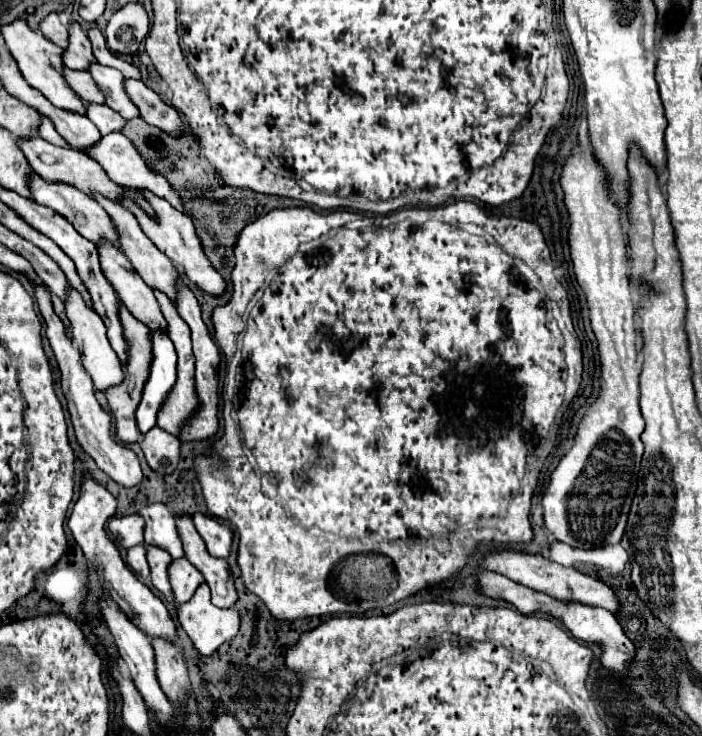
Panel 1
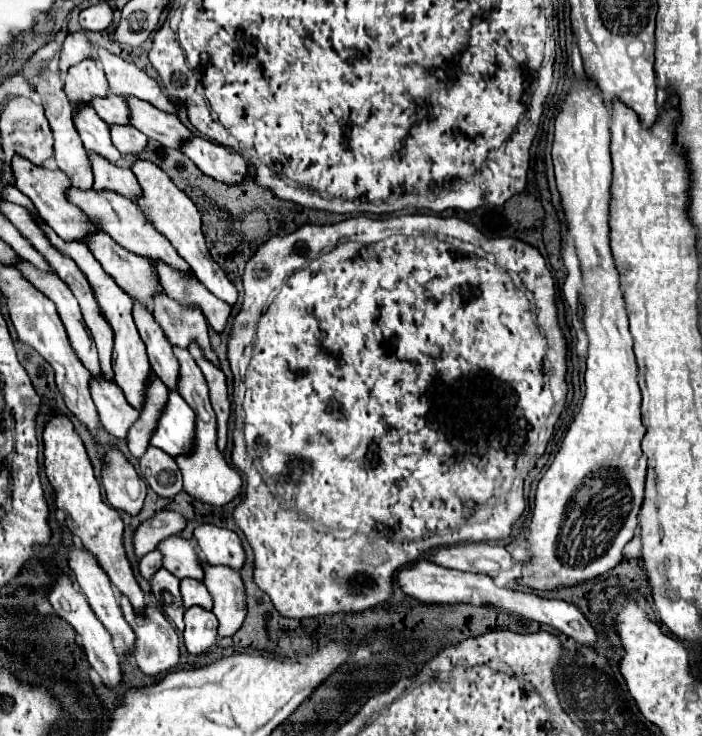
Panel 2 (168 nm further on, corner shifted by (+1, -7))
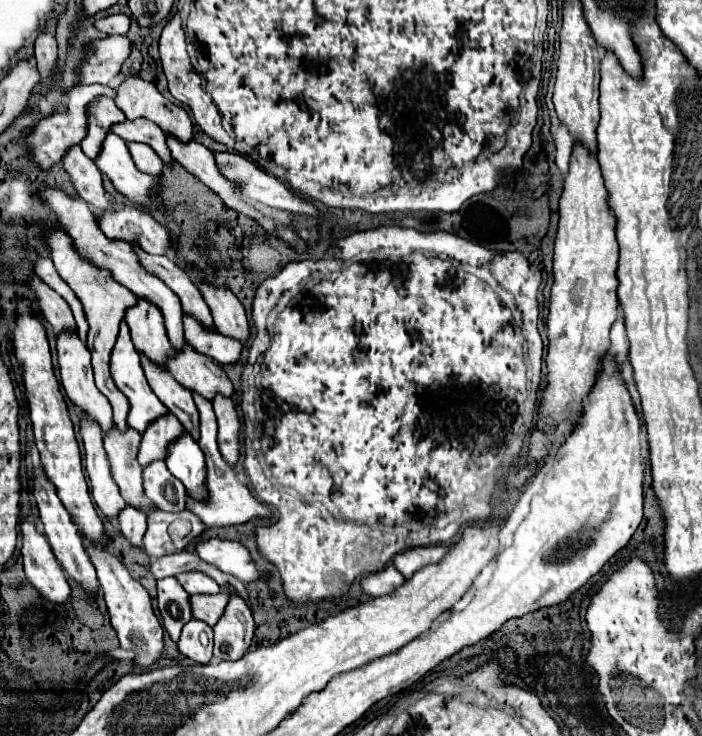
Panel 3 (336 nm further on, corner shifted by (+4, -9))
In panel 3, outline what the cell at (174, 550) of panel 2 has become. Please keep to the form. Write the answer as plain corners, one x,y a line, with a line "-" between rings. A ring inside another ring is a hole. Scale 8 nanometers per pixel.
190,571
190,573
182,573
176,577
182,587
186,587
186,591
190,595
196,595
196,593
206,593
206,595
214,595
214,593
220,593
220,587
218,583
214,583
214,579
210,579
208,575
202,575
198,571

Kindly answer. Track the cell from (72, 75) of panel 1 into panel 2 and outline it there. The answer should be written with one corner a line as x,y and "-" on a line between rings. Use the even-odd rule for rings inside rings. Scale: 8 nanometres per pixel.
109,93
107,97
95,97
93,103
91,103
91,107
109,125
113,125
113,123
127,125
127,121
129,121
127,119
127,105
125,105
123,97
119,97
119,95

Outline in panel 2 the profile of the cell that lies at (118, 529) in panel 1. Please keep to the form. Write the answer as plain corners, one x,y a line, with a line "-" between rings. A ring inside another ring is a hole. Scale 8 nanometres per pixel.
161,511
155,517
143,521
133,533
135,557
141,559
145,553
153,551
157,543
163,541
165,537
181,533
183,527
185,527
185,517
173,511

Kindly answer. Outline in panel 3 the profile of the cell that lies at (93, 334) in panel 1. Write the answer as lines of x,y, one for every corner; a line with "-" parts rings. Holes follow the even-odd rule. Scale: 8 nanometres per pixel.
114,427
110,435
104,437
104,449
110,461
112,477
118,483
126,505
148,515
158,507
148,497
144,497
142,465
136,461
138,447
140,447
140,435
132,427
128,427
126,433
120,433

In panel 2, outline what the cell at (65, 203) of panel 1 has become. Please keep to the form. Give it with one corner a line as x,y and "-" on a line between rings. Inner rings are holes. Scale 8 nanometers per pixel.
105,231
89,233
85,245
121,289
149,307
149,297
153,295
153,269
149,269
145,257
121,249

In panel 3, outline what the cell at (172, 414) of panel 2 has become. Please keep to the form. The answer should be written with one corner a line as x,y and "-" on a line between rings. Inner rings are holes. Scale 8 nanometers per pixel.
184,433
182,437
184,439
176,439
170,445
166,465
170,473
184,483
188,497
196,501
206,501
208,487
206,487
206,463
202,457
202,449
188,433

